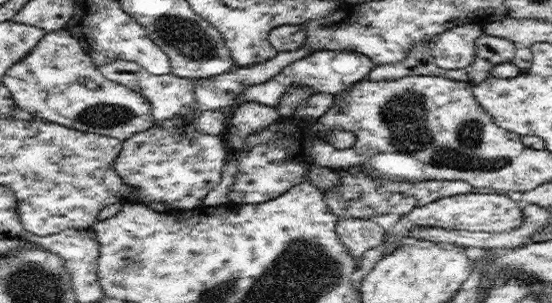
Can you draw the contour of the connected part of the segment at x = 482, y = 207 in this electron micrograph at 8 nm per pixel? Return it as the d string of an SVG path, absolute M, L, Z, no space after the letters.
M466 192L459 196L442 197L441 199L432 201L427 205L421 205L412 209L409 213L402 216L399 223L383 236L383 248L399 249L402 243L412 241L410 238L411 231L417 227L441 227L441 229L451 229L457 231L471 231L478 233L479 231L490 233L508 233L517 228L521 228L523 224L524 211L519 203L511 200L508 193L485 194Z

